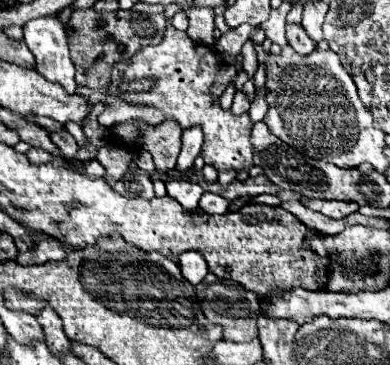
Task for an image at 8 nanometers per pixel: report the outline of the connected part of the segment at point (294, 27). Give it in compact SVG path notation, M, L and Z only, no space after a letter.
M288 24L288 28L286 28L286 36L288 36L290 46L292 46L296 52L300 52L302 56L306 56L306 54L314 48L312 40L308 38L308 34L304 32L304 28L302 28L300 24Z

